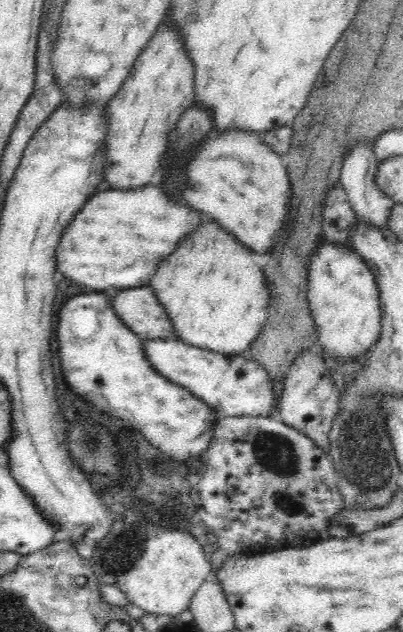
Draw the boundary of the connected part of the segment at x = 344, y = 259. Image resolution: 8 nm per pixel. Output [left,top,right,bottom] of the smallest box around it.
[305,240,381,360]

